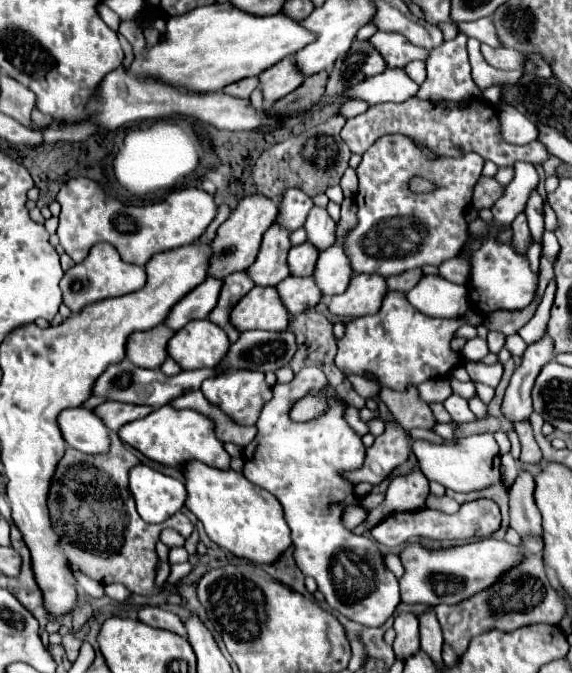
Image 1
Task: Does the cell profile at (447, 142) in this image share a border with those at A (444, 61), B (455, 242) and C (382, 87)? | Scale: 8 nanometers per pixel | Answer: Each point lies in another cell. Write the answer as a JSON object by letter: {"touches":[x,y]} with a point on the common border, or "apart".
{"A":{"touches":[447,100]},"B":{"touches":[391,134]},"C":{"touches":[392,101]}}

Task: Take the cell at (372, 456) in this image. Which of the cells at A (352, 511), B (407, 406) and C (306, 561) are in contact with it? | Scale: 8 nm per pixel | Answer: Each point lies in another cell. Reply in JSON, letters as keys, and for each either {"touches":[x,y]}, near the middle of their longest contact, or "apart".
{"A":"apart","B":{"touches":[400,426]},"C":{"touches":[363,461]}}

